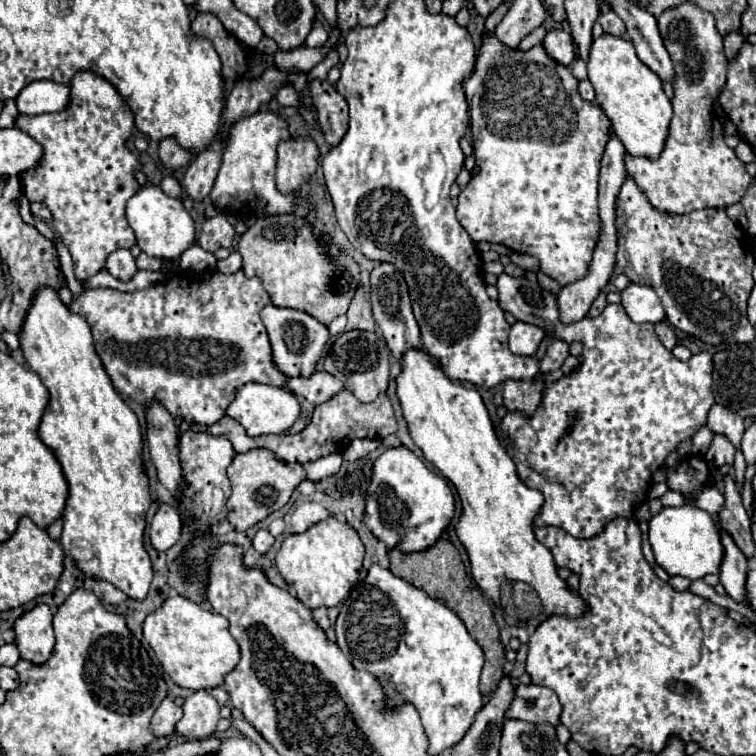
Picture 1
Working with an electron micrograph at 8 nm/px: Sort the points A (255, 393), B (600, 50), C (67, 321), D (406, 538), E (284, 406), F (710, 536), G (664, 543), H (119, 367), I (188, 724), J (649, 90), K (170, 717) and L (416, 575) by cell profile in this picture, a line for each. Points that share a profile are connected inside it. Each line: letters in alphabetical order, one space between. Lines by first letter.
A E
B J
C
D
F G
H
I
K
L

